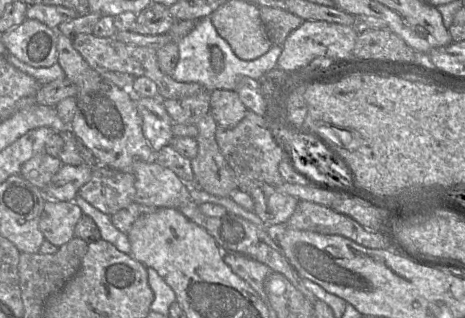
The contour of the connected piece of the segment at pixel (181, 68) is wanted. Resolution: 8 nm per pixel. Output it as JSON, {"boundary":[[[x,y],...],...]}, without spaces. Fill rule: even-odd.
{"boundary":[[[210,16],[198,20],[194,29],[188,35],[180,38],[177,45],[179,59],[171,77],[178,82],[199,83],[207,92],[218,89],[237,91],[237,85],[243,77],[260,80],[266,72],[277,67],[277,61],[282,52],[282,46],[273,45],[261,57],[251,61],[244,61],[235,55],[228,42],[217,33]],[[212,46],[217,46],[223,53],[224,67],[221,71],[217,71],[212,65]]]}

